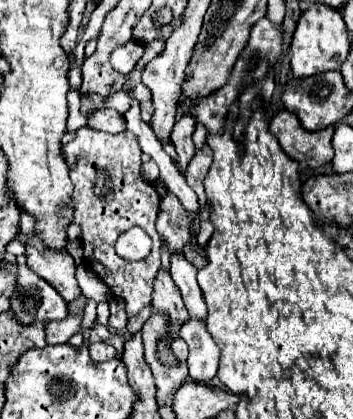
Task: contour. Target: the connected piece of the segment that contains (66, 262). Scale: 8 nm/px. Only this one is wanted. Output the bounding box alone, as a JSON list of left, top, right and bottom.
[18,234,80,302]

